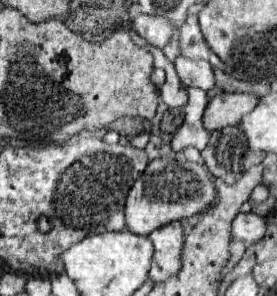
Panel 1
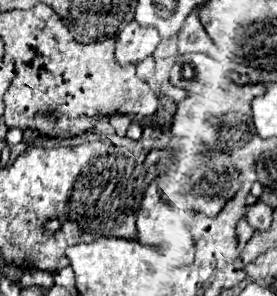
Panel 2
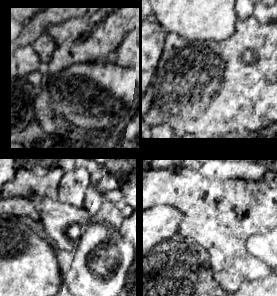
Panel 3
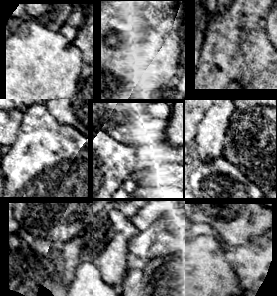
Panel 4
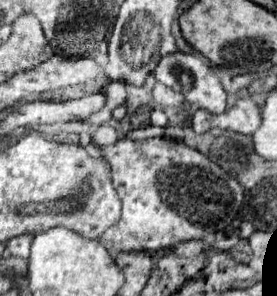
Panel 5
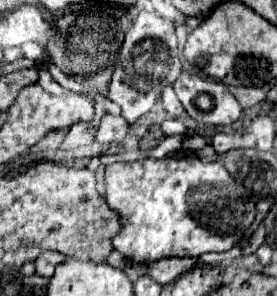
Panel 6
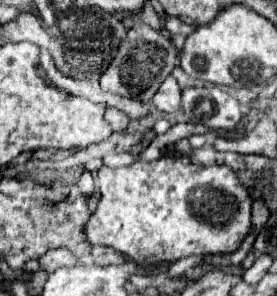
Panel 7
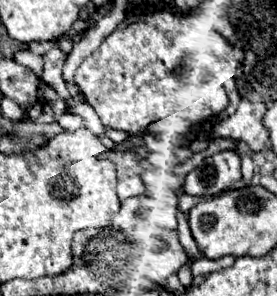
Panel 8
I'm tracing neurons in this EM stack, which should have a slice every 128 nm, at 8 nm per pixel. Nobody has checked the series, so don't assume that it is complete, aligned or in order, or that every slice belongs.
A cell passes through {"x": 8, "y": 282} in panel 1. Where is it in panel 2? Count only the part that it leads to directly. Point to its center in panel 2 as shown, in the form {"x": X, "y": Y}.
{"x": 11, "y": 290}

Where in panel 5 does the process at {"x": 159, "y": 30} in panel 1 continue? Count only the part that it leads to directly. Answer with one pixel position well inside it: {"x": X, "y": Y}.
{"x": 61, "y": 72}

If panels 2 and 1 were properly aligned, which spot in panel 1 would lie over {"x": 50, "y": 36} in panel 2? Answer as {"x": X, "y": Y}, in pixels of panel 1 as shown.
{"x": 50, "y": 48}

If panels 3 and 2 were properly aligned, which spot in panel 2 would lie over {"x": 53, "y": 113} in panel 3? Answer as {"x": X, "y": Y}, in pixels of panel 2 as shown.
{"x": 237, "y": 173}

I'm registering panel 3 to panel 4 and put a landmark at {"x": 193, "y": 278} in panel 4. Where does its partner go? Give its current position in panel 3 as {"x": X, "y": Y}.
{"x": 23, "y": 273}

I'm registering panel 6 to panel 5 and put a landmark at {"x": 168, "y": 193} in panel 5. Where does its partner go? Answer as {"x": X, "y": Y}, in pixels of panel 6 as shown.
{"x": 187, "y": 208}

